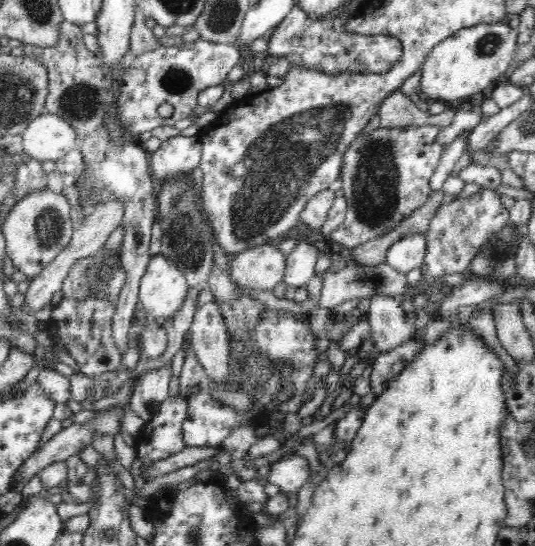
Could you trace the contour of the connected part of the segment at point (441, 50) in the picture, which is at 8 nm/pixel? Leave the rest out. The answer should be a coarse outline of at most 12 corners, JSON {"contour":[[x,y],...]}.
{"contour":[[462,27],[424,59],[418,92],[449,106],[503,80],[517,29]]}

